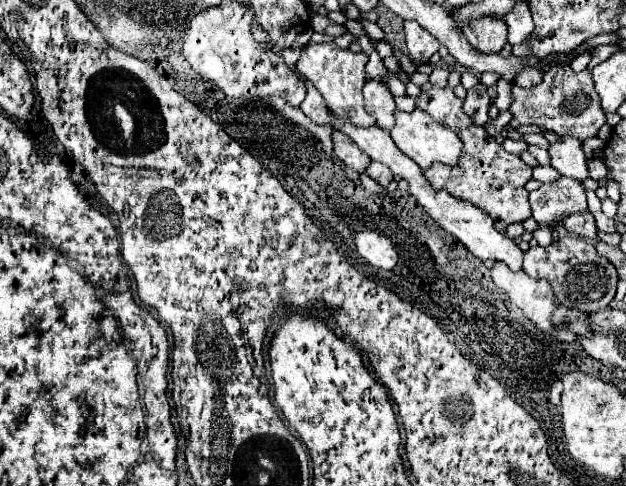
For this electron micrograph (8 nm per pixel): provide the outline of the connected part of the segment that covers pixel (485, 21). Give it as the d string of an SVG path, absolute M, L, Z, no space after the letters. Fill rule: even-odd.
M479 17L463 25L463 35L481 53L499 53L507 43L507 25L495 17Z

